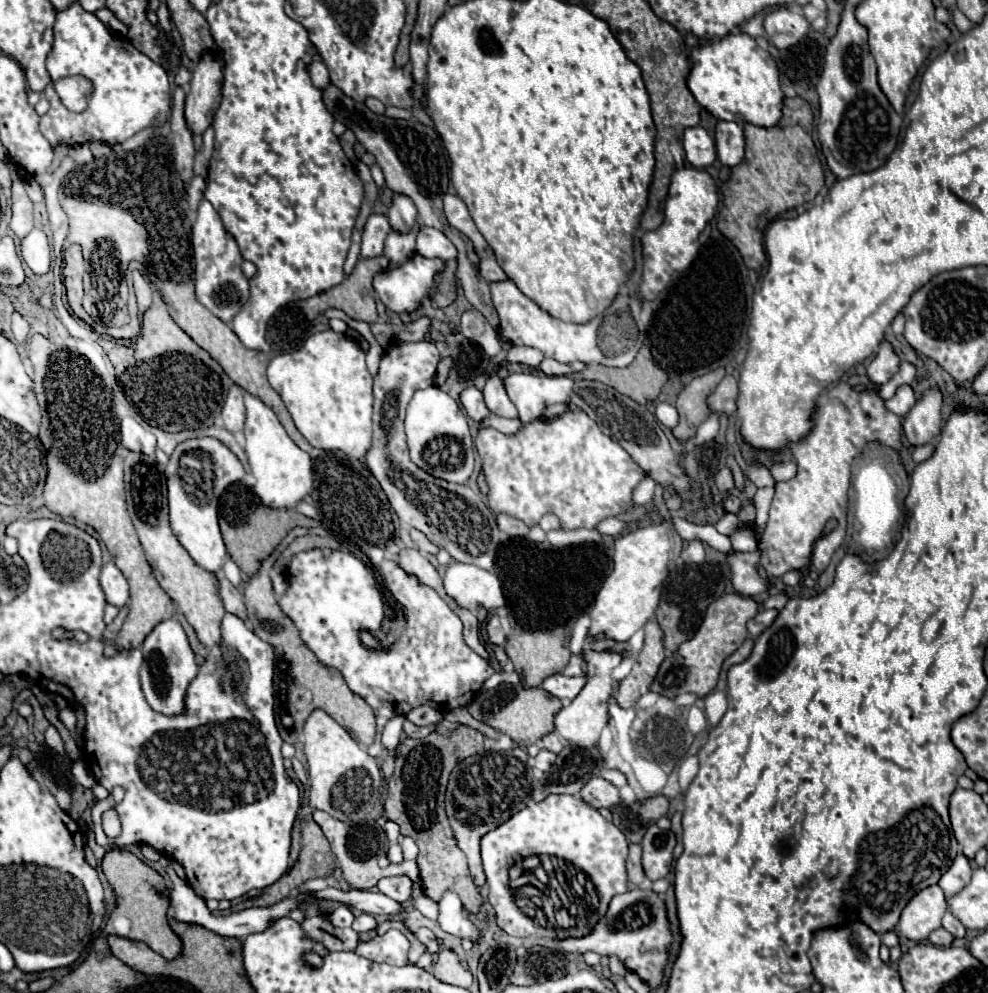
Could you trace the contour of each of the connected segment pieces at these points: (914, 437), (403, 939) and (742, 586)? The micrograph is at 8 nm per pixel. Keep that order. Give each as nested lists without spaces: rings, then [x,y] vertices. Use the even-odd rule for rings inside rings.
[[[931,388],[905,416],[903,432],[913,446],[923,446],[941,434],[941,402],[941,392]]]
[[[387,930],[383,936],[375,936],[371,940],[359,940],[355,952],[365,956],[373,962],[387,962],[393,966],[407,966],[409,964],[409,940],[401,930]]]
[[[757,548],[755,552],[731,552],[727,556],[729,564],[731,564],[731,580],[733,580],[733,588],[743,594],[743,596],[755,596],[761,592],[769,590],[769,580],[761,578],[757,572],[757,564],[761,558],[761,550]]]

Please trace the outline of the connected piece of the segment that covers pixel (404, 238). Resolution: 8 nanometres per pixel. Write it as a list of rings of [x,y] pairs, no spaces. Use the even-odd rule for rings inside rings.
[[[415,226],[409,234],[391,232],[391,234],[387,236],[387,240],[385,240],[385,250],[383,250],[383,256],[389,258],[387,270],[399,268],[399,264],[405,264],[405,262],[407,262],[407,256],[413,256],[417,230],[419,230],[419,226]]]

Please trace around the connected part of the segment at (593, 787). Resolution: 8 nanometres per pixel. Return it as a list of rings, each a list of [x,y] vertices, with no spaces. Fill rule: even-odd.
[[[599,776],[591,778],[583,786],[579,796],[589,806],[593,806],[593,808],[611,808],[611,806],[615,806],[619,802],[619,790],[617,790],[617,786],[613,786],[611,782],[607,782],[605,778],[599,778]]]

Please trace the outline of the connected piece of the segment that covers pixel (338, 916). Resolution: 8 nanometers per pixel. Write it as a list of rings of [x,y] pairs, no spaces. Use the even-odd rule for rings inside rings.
[[[343,904],[333,906],[333,908],[331,908],[329,912],[325,912],[325,914],[327,914],[329,922],[331,922],[333,926],[337,926],[337,928],[351,926],[351,922],[355,920],[355,914],[351,912],[351,908],[347,908],[347,906],[343,906]]]

